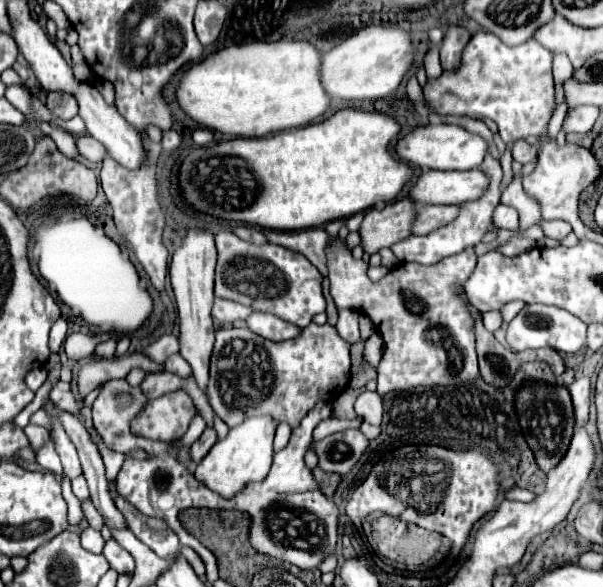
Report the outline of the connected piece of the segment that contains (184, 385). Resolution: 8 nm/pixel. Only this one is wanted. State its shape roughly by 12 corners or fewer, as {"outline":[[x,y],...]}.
{"outline":[[147,373],[141,389],[149,399],[185,391],[207,425],[213,425],[213,409],[205,391],[193,377]]}

